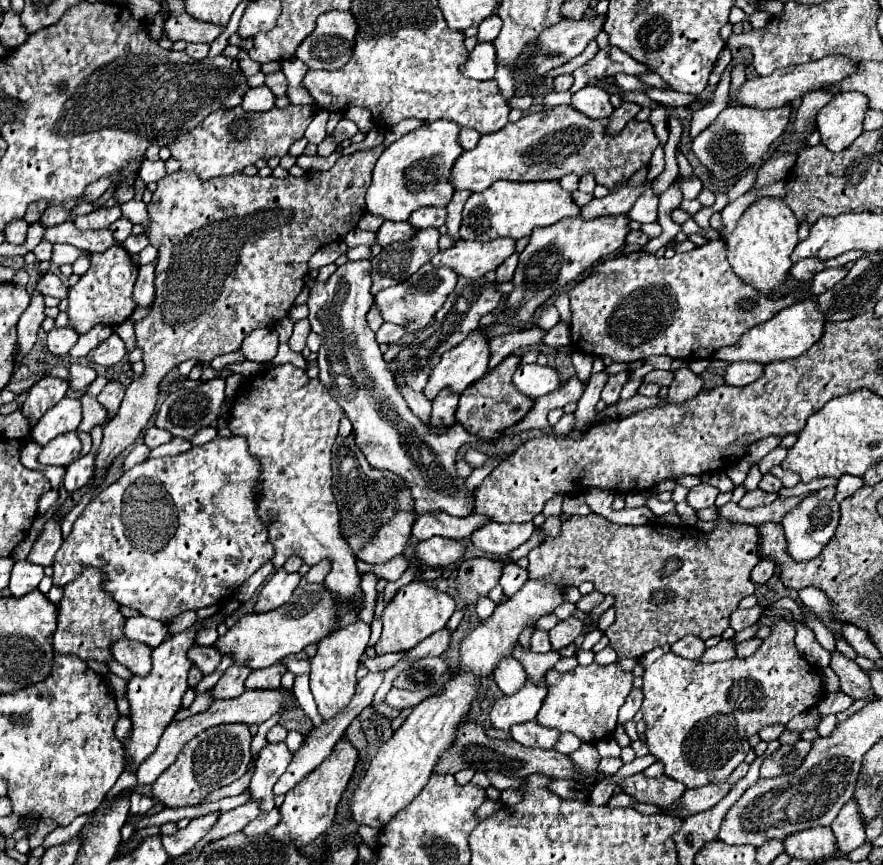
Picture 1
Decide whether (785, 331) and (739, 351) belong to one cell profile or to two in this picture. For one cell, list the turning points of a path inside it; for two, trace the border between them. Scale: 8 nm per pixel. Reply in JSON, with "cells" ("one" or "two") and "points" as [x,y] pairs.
{"cells":"one","points":[[762,337]]}

